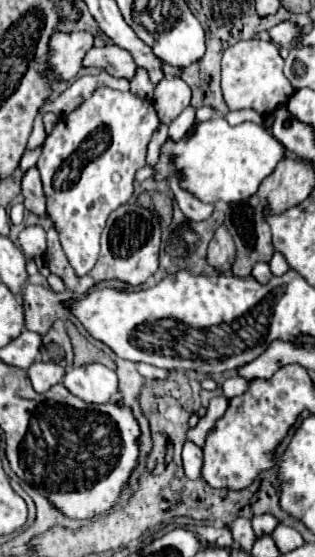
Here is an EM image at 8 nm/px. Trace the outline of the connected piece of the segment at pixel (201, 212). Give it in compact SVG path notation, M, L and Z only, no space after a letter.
M174 175L174 177L168 181L168 185L170 185L170 189L172 189L174 197L176 197L176 203L178 203L178 207L182 209L182 213L184 213L188 219L192 219L192 221L204 221L204 219L208 219L208 217L214 213L214 205L206 205L206 203L198 201L192 193L184 191L184 189L178 185L180 179L182 179L182 177Z

